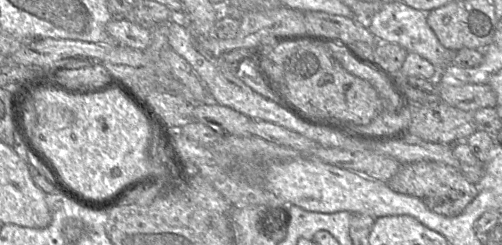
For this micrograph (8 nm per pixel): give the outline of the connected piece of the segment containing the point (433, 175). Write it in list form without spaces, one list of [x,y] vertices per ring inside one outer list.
[[[434,161],[402,164],[397,173],[386,183],[391,190],[417,197],[431,211],[447,217],[461,214],[478,194],[476,185],[469,182],[458,170]]]

